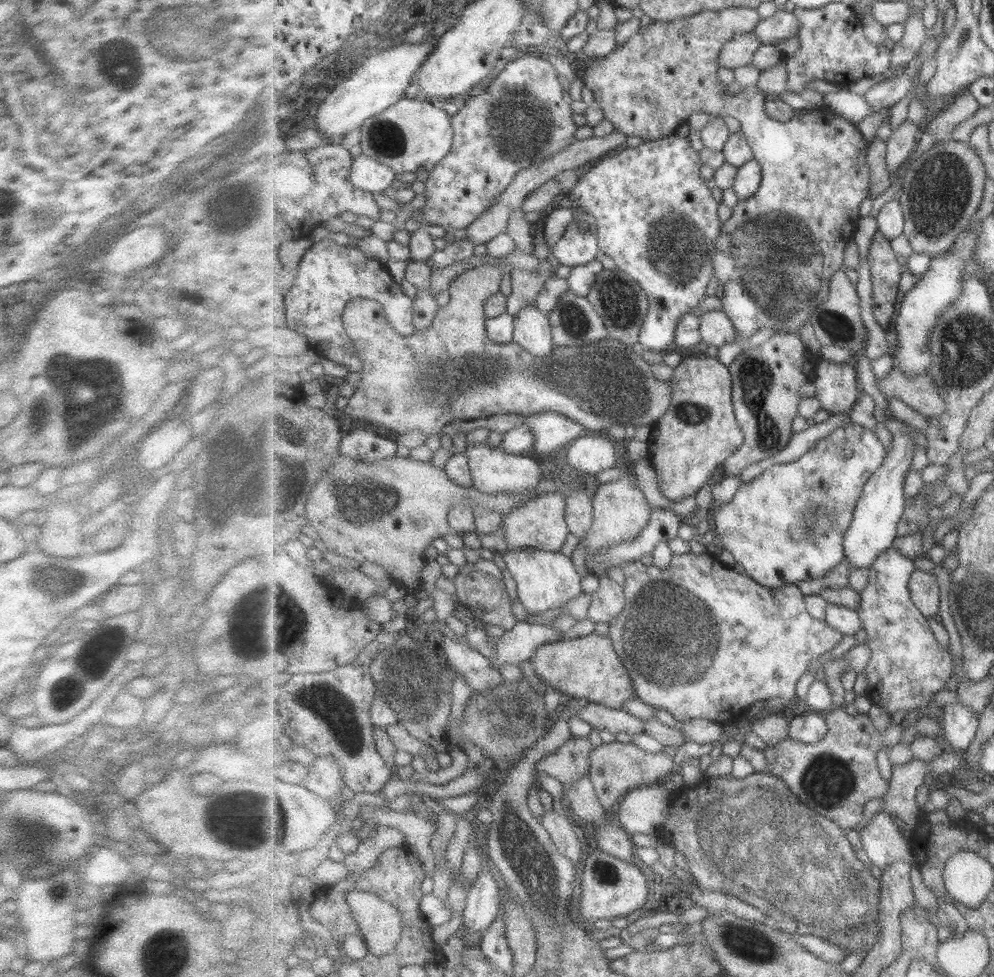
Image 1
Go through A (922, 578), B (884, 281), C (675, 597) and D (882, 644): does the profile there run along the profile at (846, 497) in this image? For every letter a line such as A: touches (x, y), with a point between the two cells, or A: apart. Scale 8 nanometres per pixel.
A: apart
B: apart
C: touches (765, 585)
D: apart

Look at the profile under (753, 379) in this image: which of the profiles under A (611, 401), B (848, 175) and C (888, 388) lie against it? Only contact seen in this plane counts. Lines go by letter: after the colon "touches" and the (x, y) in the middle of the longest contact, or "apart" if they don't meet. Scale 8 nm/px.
A: apart
B: touches (785, 332)
C: apart

